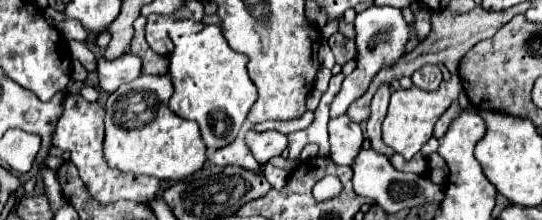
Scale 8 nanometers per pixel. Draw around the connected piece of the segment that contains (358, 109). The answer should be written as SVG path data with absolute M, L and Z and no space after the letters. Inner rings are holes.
M377 80L371 84L371 88L369 88L359 100L355 100L355 102L349 106L347 114L349 114L349 118L353 118L353 122L363 122L363 120L369 118L369 102L371 102L375 90L377 90Z

